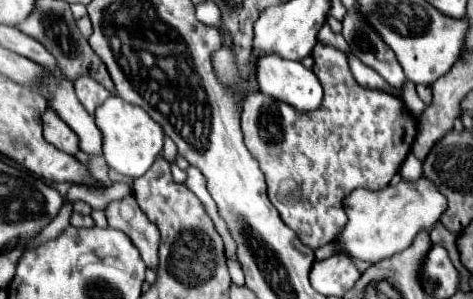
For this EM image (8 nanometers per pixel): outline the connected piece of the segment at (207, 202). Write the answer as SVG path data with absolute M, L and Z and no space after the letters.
M189 168L187 170L187 188L203 202L203 206L205 206L205 210L207 210L207 214L211 216L211 220L213 220L213 224L215 224L215 228L217 228L217 232L221 234L221 238L223 238L223 242L225 242L225 250L227 250L227 254L229 256L233 256L235 258L235 244L233 244L233 238L229 236L229 232L227 232L227 228L225 228L225 222L219 218L219 214L217 214L217 208L215 208L215 202L213 202L213 198L211 198L211 194L207 192L207 186L205 186L205 178L201 176L201 172L197 170L197 168Z

